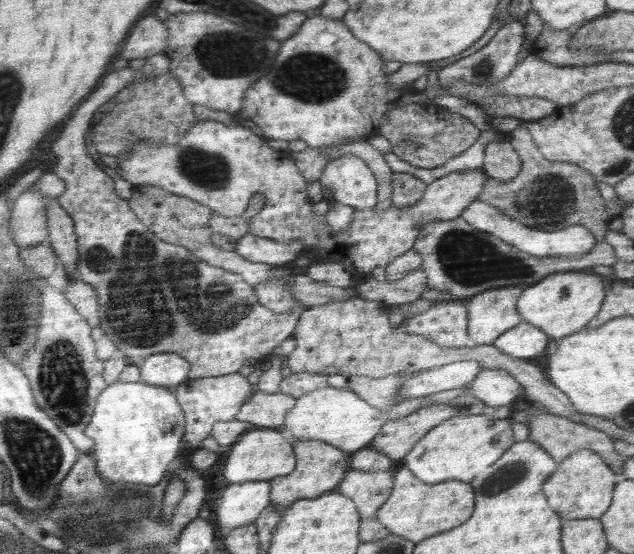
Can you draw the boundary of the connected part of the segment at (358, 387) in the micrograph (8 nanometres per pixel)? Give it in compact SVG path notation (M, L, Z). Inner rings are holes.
M398 372L379 378L336 374L327 376L327 383L330 387L350 389L362 397L371 407L386 413L392 407L400 404L398 401L399 390L403 387L405 378L413 374L412 372Z

